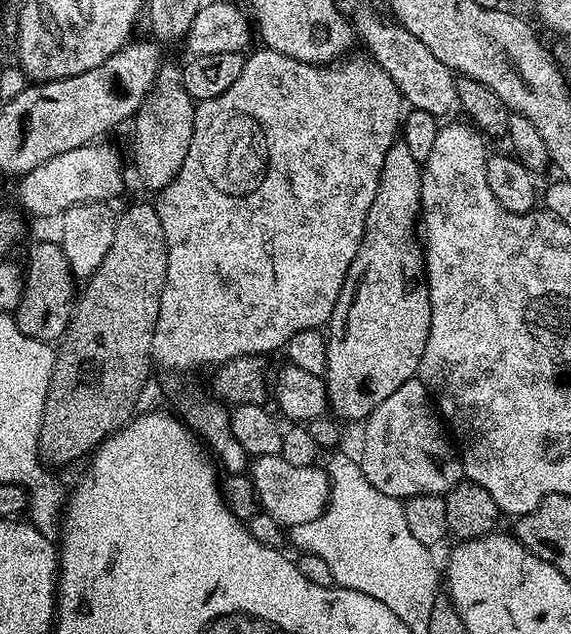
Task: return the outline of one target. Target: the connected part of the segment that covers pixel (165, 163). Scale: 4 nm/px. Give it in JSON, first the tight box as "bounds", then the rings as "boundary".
{"bounds":[132,65,197,192],"boundary":[[[161,65],[155,86],[142,100],[136,113],[136,144],[132,148],[136,174],[141,184],[149,186],[153,192],[163,190],[166,184],[170,184],[170,180],[174,180],[174,176],[178,176],[178,168],[182,168],[182,160],[186,160],[186,152],[190,152],[196,107],[197,103],[184,87],[183,69],[179,65]]]}

